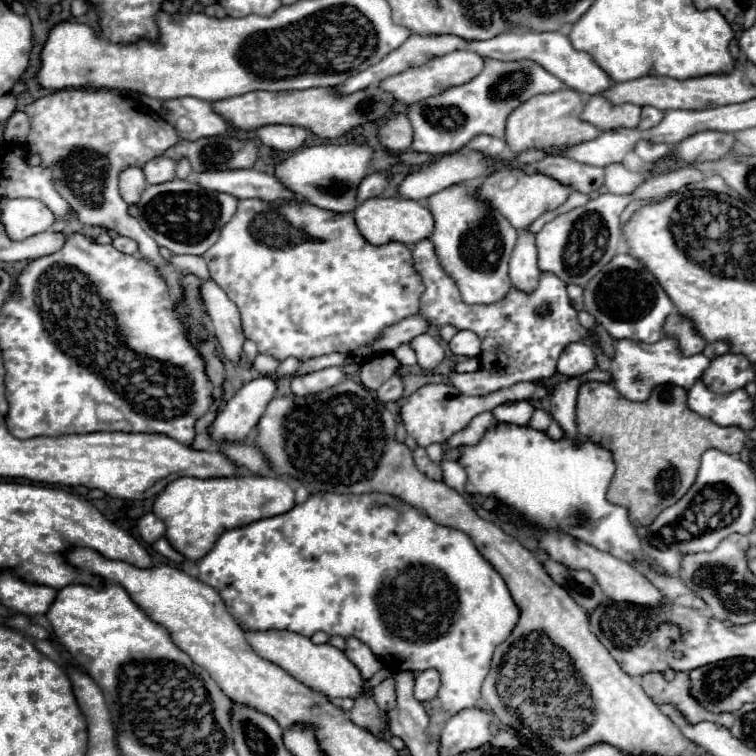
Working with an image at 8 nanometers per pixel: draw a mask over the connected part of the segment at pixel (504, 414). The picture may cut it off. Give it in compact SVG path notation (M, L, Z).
M526 400L522 402L514 402L514 404L502 404L498 408L492 410L492 416L496 422L504 422L504 424L516 424L516 426L528 426L530 418L532 418L534 406Z

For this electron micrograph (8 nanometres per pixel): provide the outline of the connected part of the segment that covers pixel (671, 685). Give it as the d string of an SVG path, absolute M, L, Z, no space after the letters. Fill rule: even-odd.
M678 672L674 680L664 680L662 674L646 674L638 678L638 684L646 690L646 694L656 702L656 704L674 704L676 710L690 722L714 722L718 726L730 728L734 722L734 714L710 714L708 710L702 710L694 698L690 698L690 682L686 672Z

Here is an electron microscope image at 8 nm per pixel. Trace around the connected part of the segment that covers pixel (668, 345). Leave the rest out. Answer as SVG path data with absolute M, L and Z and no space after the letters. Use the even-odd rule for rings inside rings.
M664 336L660 342L650 344L650 346L638 346L638 342L630 342L630 340L616 342L614 358L604 356L598 346L596 346L596 354L598 354L598 368L612 374L614 388L622 396L626 396L630 400L638 400L638 402L642 398L648 398L650 390L662 382L670 382L670 384L690 390L694 386L694 382L702 378L702 374L706 372L706 368L710 364L710 360L704 354L692 354L692 356L682 354L674 336Z

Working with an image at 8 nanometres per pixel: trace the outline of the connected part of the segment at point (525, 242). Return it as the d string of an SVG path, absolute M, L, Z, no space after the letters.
M522 230L516 242L514 254L510 258L510 280L516 290L530 294L538 286L540 270L538 270L536 258L538 256L536 256L536 246L534 246L534 234Z

